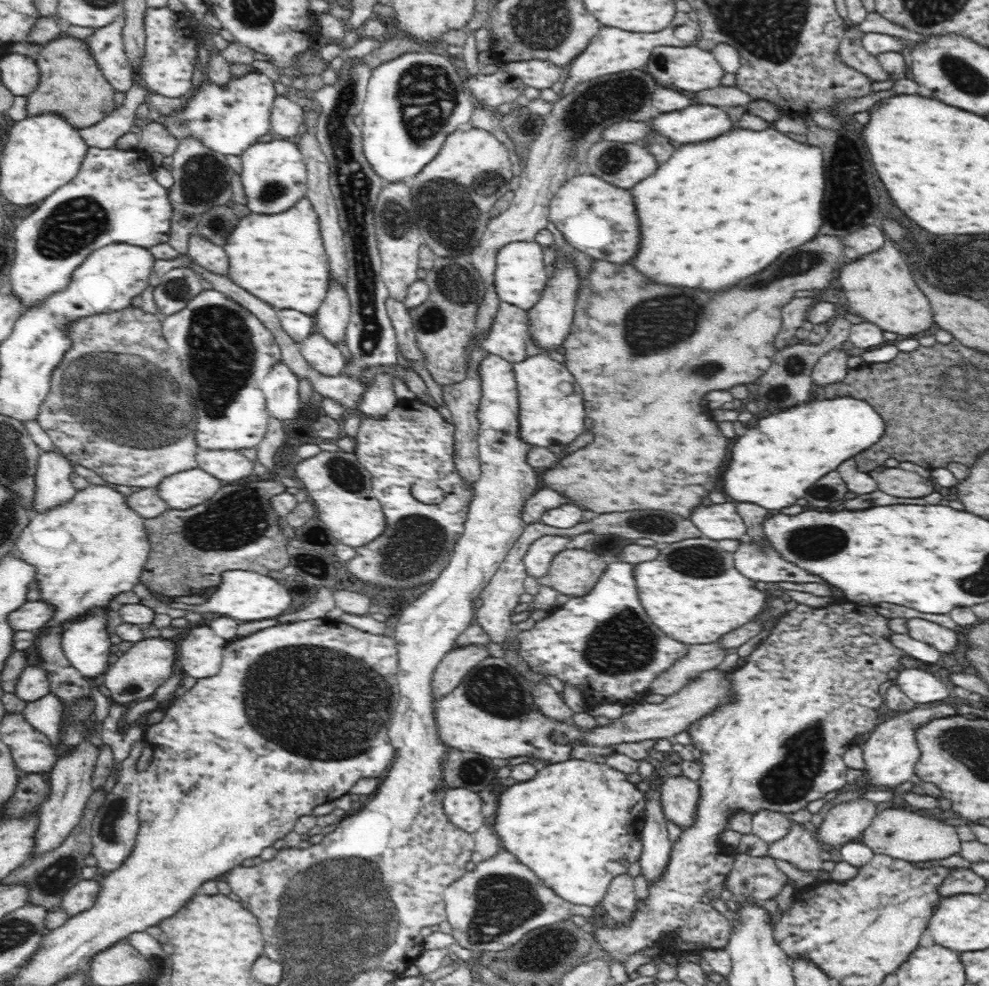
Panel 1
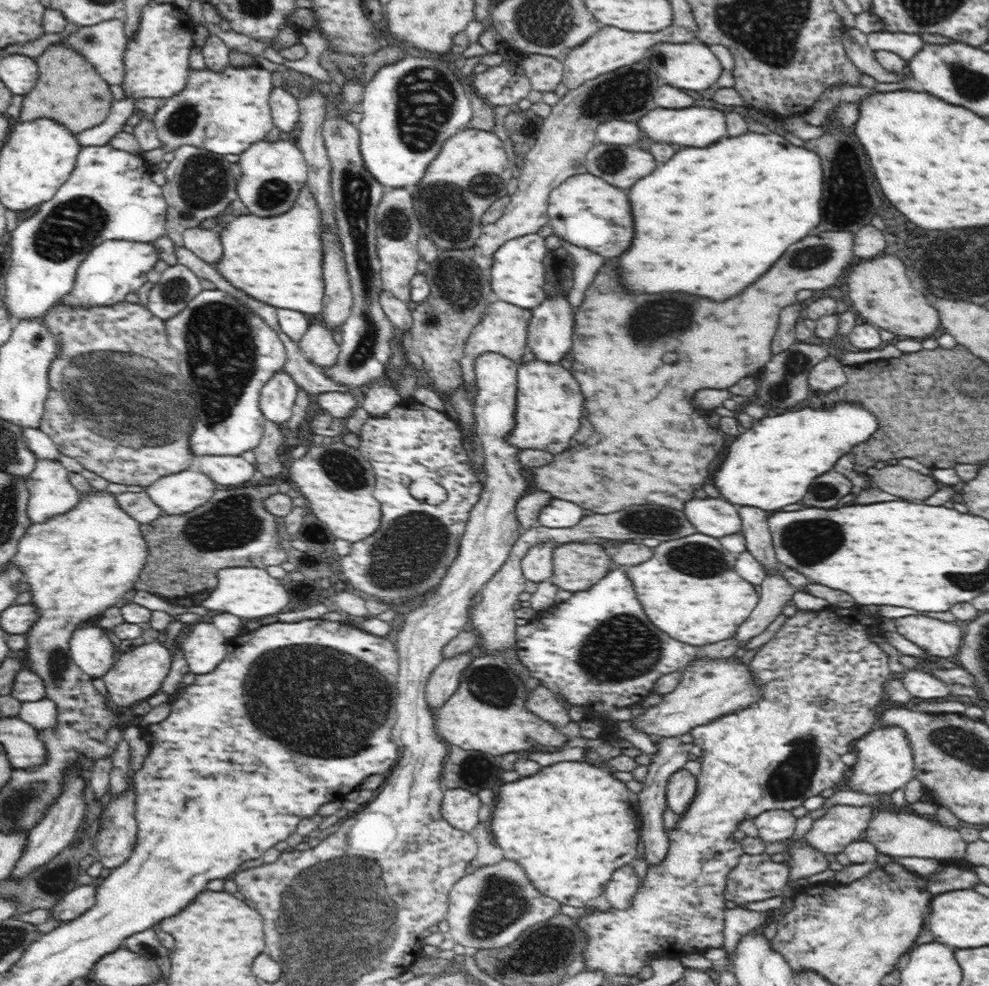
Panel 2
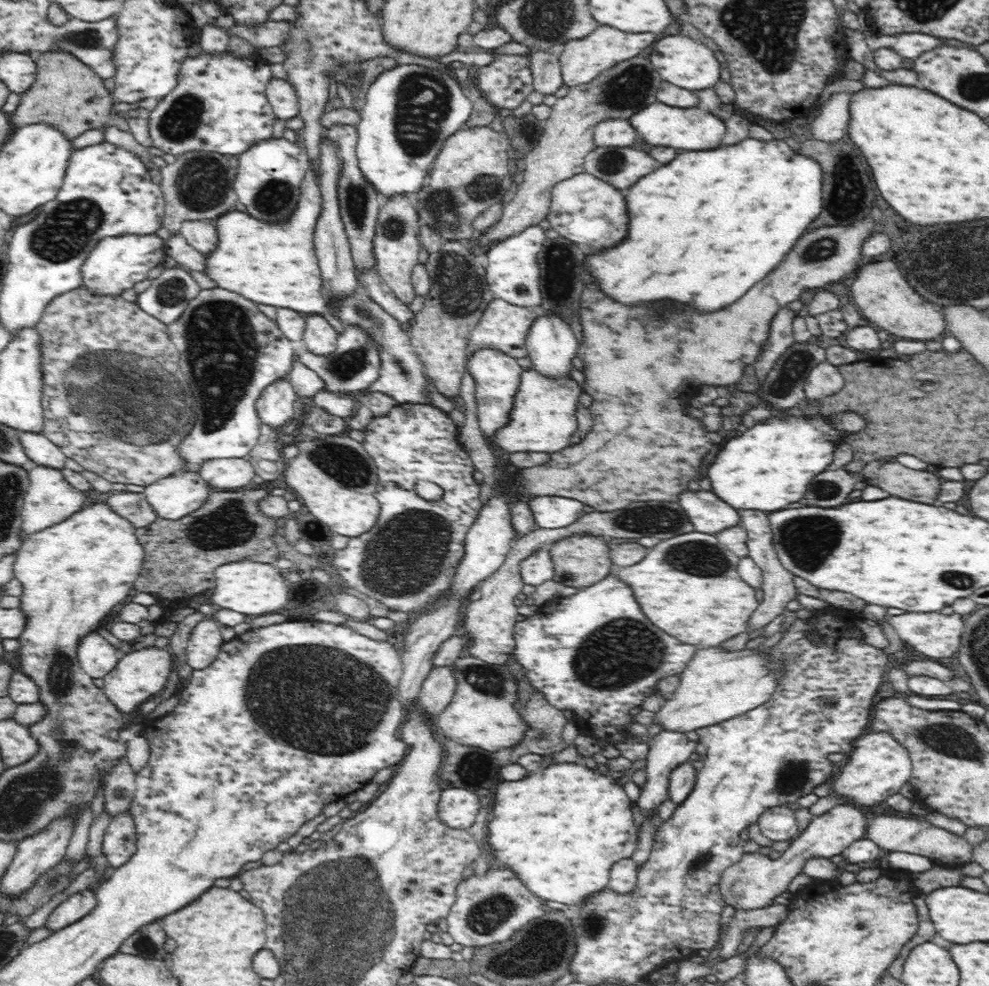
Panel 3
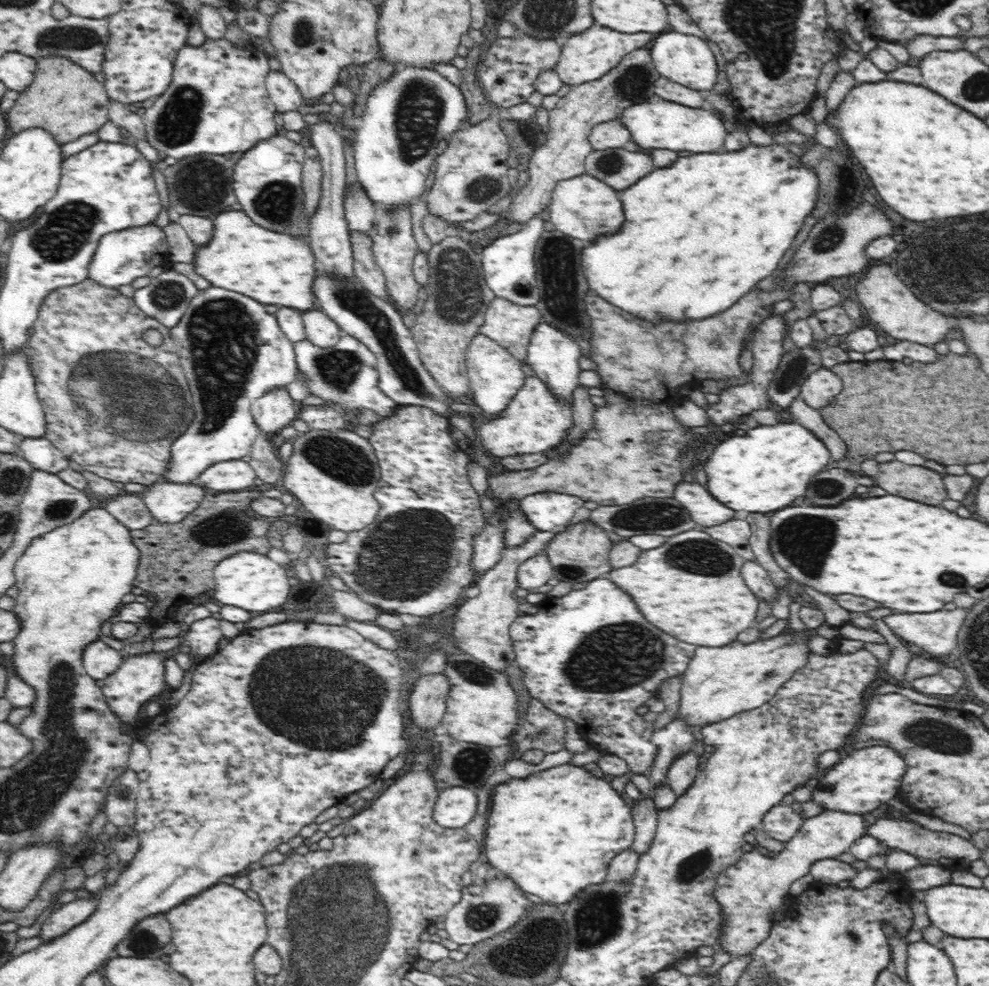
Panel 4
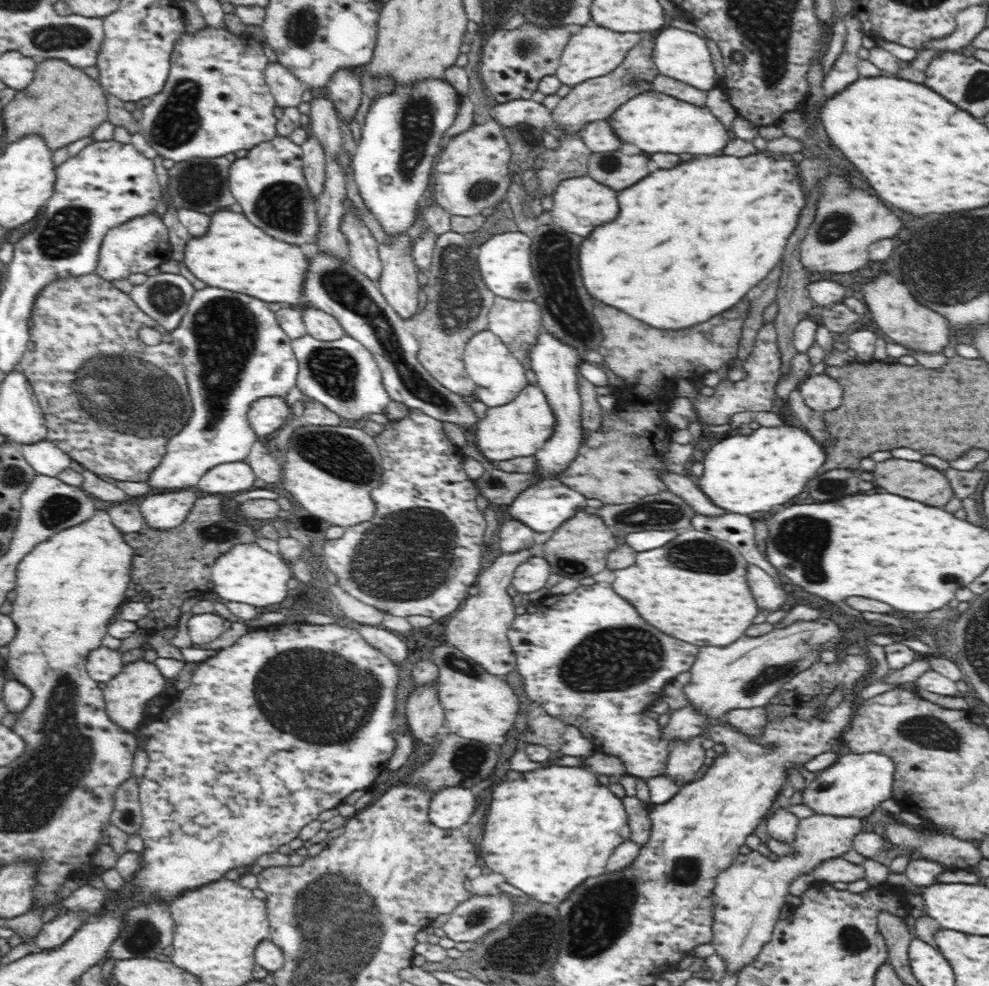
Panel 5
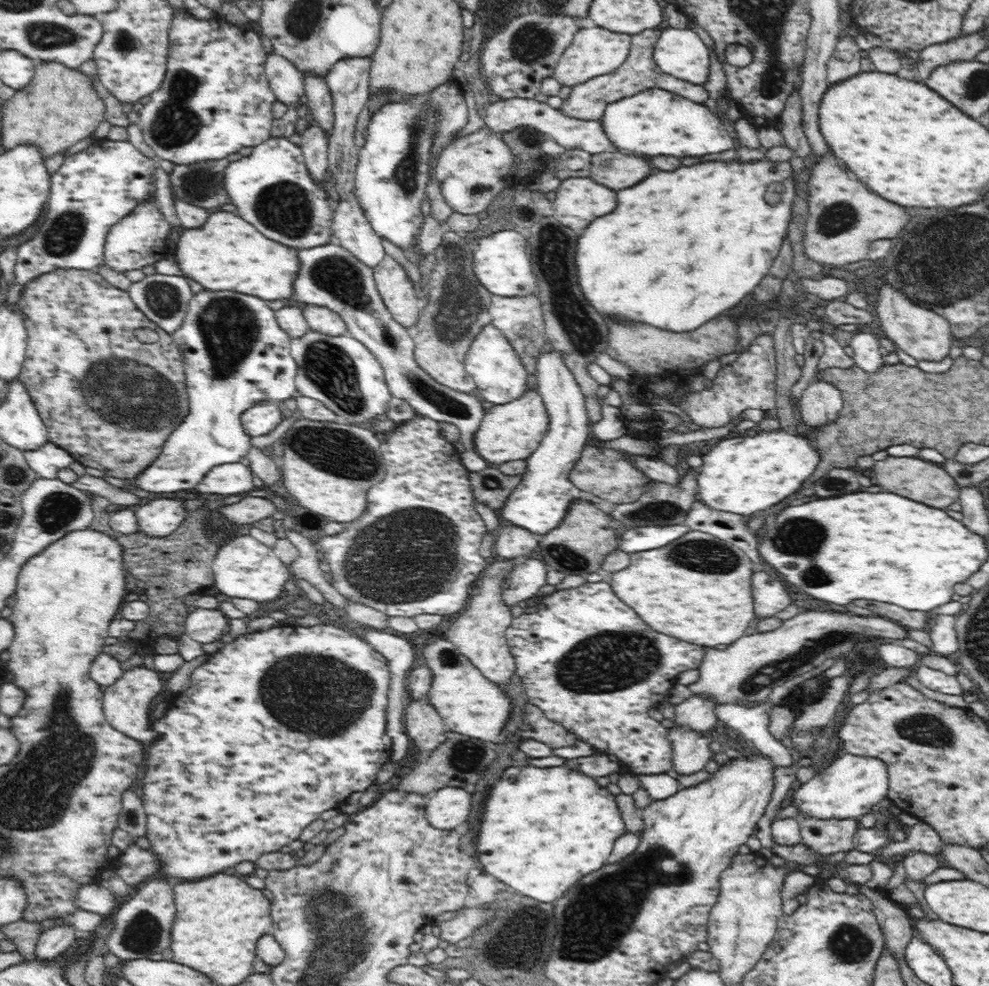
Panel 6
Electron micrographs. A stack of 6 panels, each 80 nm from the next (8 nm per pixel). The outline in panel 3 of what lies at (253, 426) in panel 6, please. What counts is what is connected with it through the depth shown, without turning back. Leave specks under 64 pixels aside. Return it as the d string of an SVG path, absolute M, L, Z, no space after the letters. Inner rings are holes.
M288 379L269 385L258 398L256 410L262 425L279 430L294 416L294 403L298 396Z

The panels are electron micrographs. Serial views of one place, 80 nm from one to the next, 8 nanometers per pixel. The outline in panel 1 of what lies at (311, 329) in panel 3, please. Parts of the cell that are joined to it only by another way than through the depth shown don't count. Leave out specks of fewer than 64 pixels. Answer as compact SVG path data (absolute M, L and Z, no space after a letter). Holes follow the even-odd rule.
M310 333L298 344L302 357L307 364L323 376L340 376L343 374L346 362L340 350L322 333Z

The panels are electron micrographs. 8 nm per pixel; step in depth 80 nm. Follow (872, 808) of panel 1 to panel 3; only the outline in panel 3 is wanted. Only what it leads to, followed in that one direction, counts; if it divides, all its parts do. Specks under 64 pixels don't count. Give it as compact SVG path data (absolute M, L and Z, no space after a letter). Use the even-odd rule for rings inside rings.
M848 804L836 805L830 808L826 813L814 816L808 826L792 841L788 850L782 852L780 858L770 859L768 855L763 856L759 852L745 854L742 860L739 860L737 864L726 868L726 871L722 872L719 884L722 901L724 901L725 905L734 907L736 911L750 911L771 906L774 904L775 898L778 898L781 893L788 891L789 884L793 879L803 874L802 870L808 860L817 857L830 859L836 855L843 855L844 850L849 848L850 844L865 839L867 826L868 822L866 821L864 813L860 811L860 808Z

